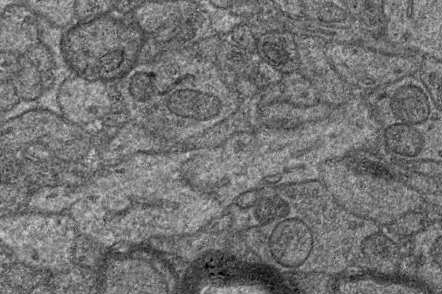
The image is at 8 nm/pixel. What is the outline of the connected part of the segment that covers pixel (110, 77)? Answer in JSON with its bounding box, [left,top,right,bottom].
[63,17,140,82]

